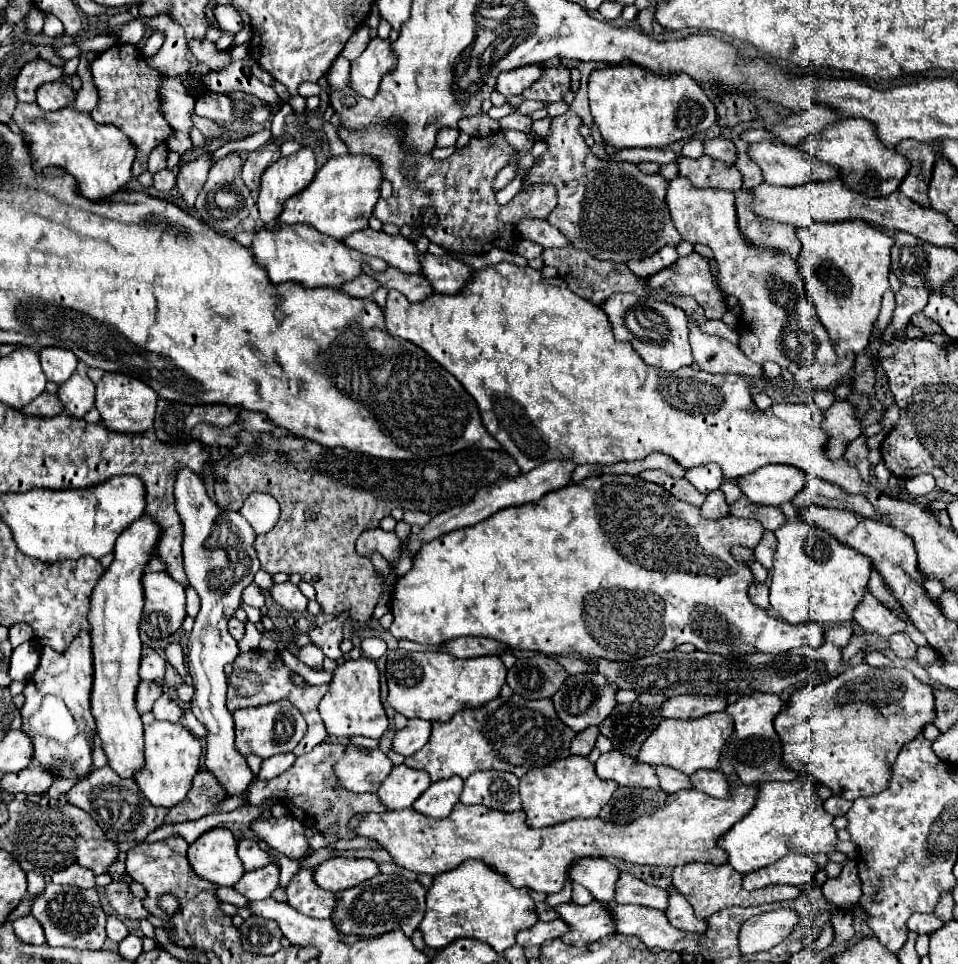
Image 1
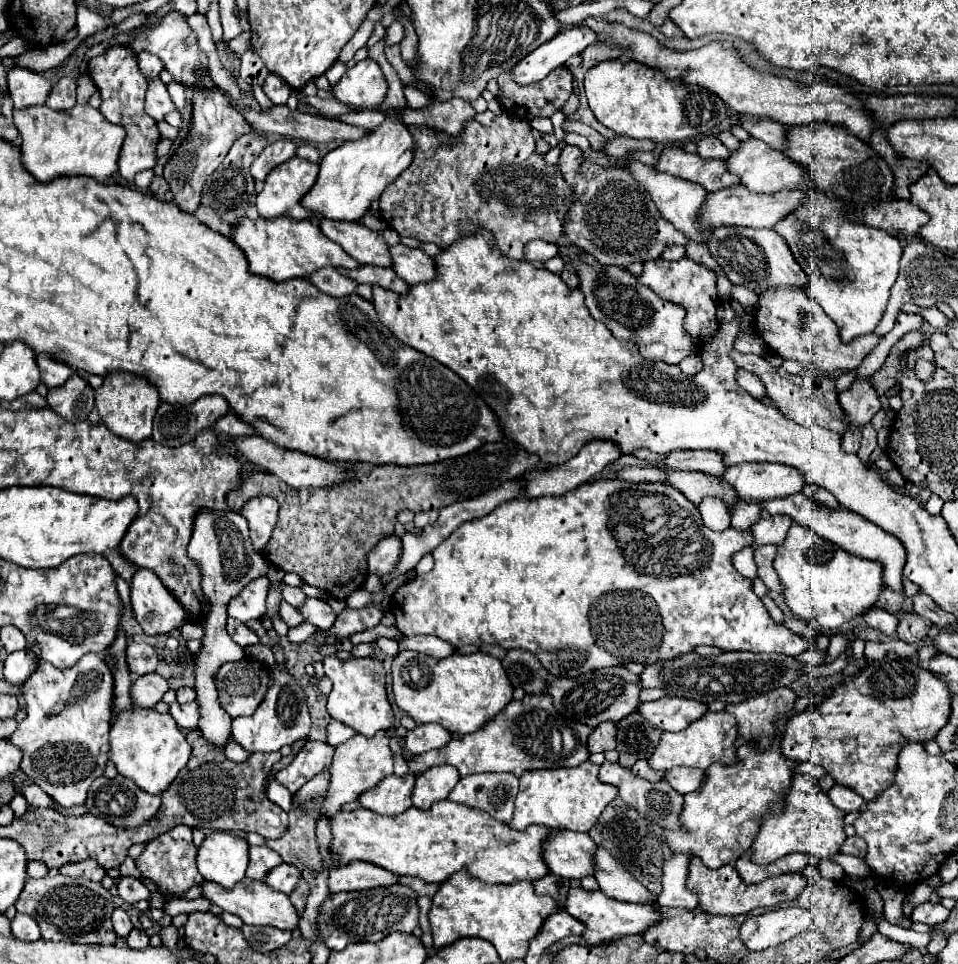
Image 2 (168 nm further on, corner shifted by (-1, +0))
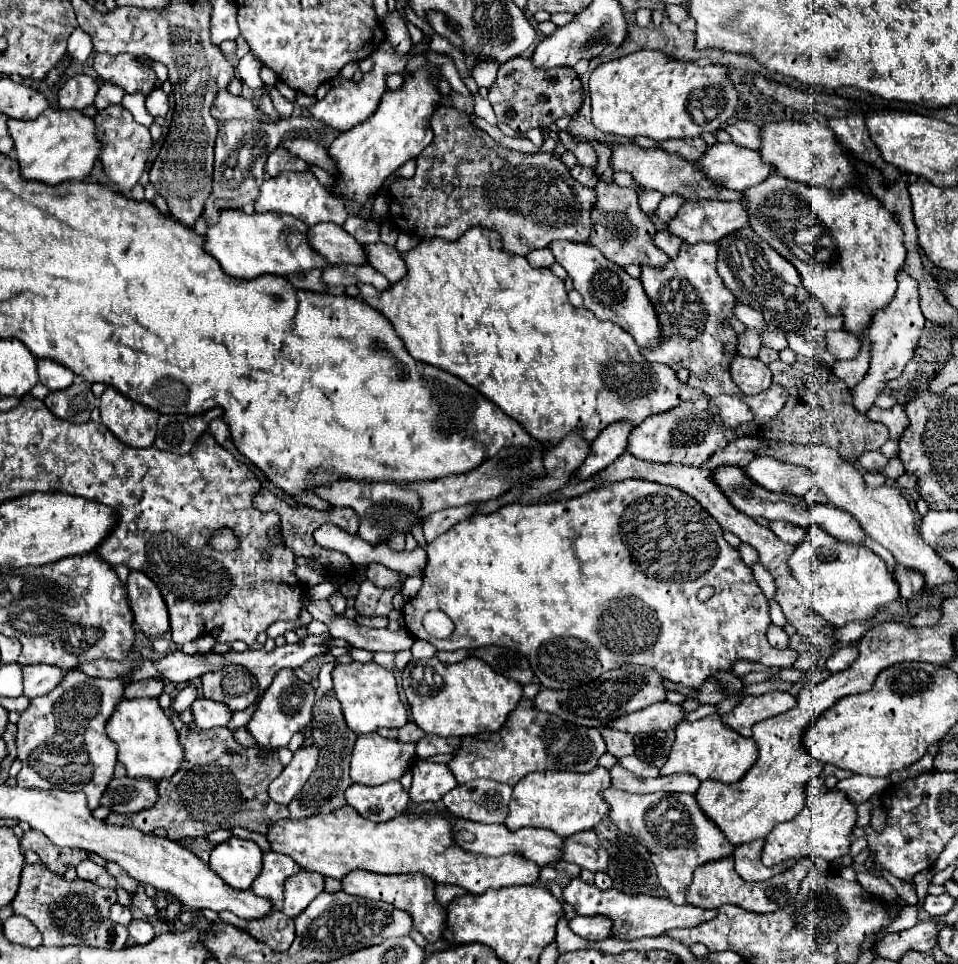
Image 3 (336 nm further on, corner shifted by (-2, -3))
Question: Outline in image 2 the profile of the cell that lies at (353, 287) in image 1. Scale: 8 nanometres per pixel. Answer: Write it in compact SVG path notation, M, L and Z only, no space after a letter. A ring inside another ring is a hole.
M330 266L316 270L314 274L310 274L308 280L314 282L314 286L328 296L348 296L348 294L354 294L358 286L354 280L346 278L344 274L340 274L336 268L330 268Z

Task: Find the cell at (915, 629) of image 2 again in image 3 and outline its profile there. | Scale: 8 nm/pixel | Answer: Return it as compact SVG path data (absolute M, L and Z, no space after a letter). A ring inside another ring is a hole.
M921 609L919 613L915 613L911 617L909 623L913 627L929 627L929 625L935 625L939 619L941 619L941 611L939 609Z

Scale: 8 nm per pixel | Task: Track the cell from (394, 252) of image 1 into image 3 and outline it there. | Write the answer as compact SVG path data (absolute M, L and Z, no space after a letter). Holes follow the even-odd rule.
M319 223L309 227L307 239L311 247L321 253L331 265L363 265L367 263L367 251L357 243L343 227L331 223Z

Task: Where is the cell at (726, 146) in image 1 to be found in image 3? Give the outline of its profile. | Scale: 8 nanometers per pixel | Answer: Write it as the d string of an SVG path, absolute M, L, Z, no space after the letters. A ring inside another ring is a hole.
M699 137L697 139L669 139L669 141L663 141L659 147L669 153L677 153L685 157L687 161L701 159L701 155L709 149L709 145Z

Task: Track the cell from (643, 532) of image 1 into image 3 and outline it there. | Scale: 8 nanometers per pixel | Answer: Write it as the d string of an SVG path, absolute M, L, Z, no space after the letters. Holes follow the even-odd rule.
M619 481L615 485L603 485L597 487L581 497L571 497L565 501L549 501L549 503L511 503L501 509L497 509L491 515L473 515L457 525L453 525L447 533L439 535L433 543L427 545L427 567L423 573L423 587L419 593L407 601L403 607L403 619L405 619L405 629L409 631L411 637L429 641L435 645L439 651L457 651L457 649L477 649L483 645L503 645L511 647L523 655L529 657L531 667L541 681L543 687L549 689L573 689L579 683L589 683L597 679L601 673L611 671L615 667L623 665L647 665L655 669L661 677L687 685L687 687L697 687L703 683L711 673L717 669L731 669L735 659L749 659L749 661L759 661L767 667L791 667L797 661L797 651L791 647L777 649L769 645L765 631L771 623L769 619L769 603L763 591L757 587L751 567L747 567L735 547L731 547L723 539L723 531L717 525L717 521L693 499L687 497L687 493L651 483L651 481ZM705 585L711 585L715 589L713 597L707 601L697 599L697 591ZM431 609L441 609L443 613L449 615L449 619L455 625L455 631L449 639L433 639L425 629L423 629L423 615Z

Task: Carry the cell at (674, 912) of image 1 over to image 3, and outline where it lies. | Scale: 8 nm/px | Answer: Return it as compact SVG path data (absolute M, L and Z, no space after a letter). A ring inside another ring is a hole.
M607 787L601 797L609 803L609 813L615 825L623 833L631 833L633 837L641 837L645 847L651 853L651 861L657 869L657 877L661 887L669 893L669 899L675 905L685 905L685 891L691 883L693 871L713 859L721 859L733 853L725 835L711 825L711 821L699 809L695 795L677 795L677 793L653 793L653 795L637 795L627 793L623 789Z

